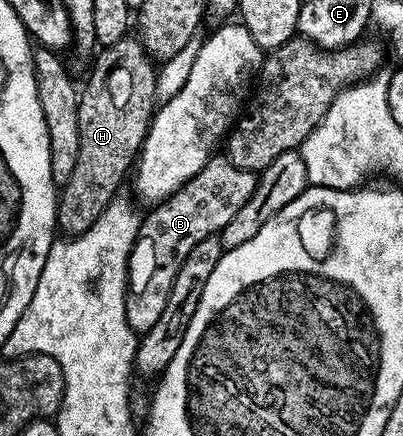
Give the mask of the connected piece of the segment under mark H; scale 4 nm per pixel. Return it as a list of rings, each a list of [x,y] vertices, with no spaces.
[[[127,35],[119,42],[104,45],[96,56],[89,81],[79,92],[79,159],[71,178],[60,185],[57,198],[57,226],[65,234],[90,230],[120,193],[117,191],[125,175],[130,175],[141,154],[149,123],[159,104],[155,61],[140,39]]]

